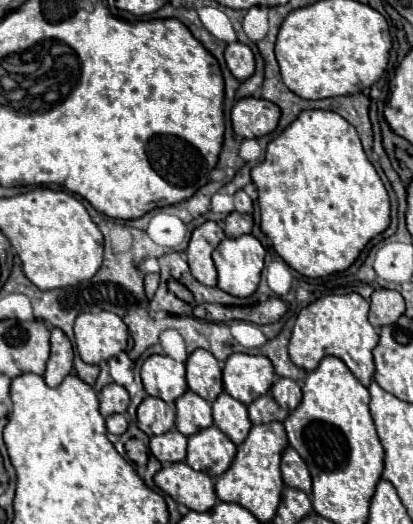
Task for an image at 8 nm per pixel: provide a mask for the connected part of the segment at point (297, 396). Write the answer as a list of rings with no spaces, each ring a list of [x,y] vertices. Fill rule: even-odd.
[[[279,378],[279,380],[273,384],[271,394],[273,394],[273,398],[277,400],[277,404],[279,404],[281,408],[287,408],[287,410],[297,408],[297,404],[301,402],[301,396],[303,396],[303,392],[301,392],[301,388],[297,386],[297,382],[295,382],[295,380],[289,380],[289,378]]]

